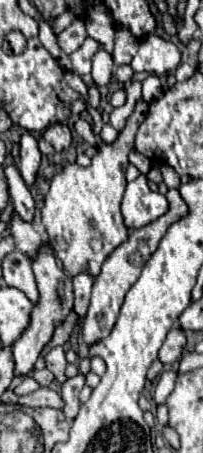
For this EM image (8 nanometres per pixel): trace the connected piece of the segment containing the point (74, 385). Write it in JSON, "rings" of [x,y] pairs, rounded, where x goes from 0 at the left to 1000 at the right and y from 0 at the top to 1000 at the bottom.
{"rings":[[[384,826],[384,830],[365,830],[365,834],[335,834],[335,839],[296,852],[296,874],[305,874],[305,883],[315,883],[305,909],[315,909],[315,918],[325,918],[335,927],[365,927],[374,914],[384,914],[384,896],[394,896],[394,887],[384,887],[384,865],[404,861],[404,852],[414,852],[414,826]]]}

